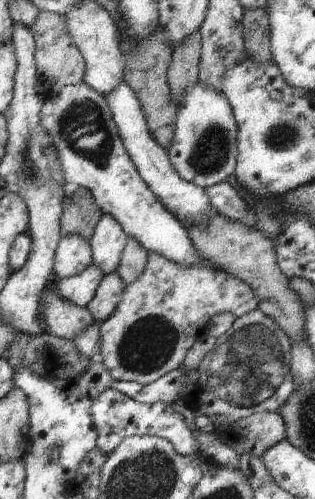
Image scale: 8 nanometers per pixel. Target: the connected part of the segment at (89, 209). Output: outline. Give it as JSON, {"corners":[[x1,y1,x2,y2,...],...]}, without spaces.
{"corners":[[75,186,73,194,67,196,62,205,63,214,60,218,62,238,67,235,77,235,89,242,94,228,103,214,90,190]]}

